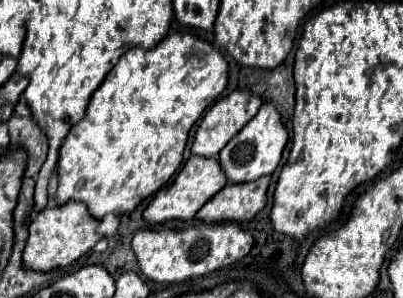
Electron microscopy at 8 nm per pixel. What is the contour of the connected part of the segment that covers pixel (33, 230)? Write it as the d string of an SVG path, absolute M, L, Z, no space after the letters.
M75 201L61 205L61 207L51 205L39 211L29 225L29 237L27 237L27 245L23 251L23 267L29 271L51 271L57 267L71 265L103 237L97 231L97 225L99 221L89 217L87 207Z

